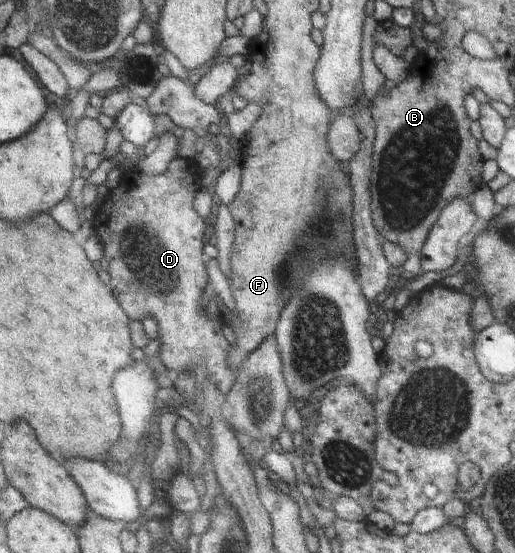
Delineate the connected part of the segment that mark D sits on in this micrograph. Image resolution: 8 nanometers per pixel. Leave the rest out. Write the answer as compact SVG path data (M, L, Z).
M174 157L163 173L147 175L137 169L130 169L124 174L113 194L95 211L92 223L95 233L104 248L104 259L108 261L110 291L117 295L117 302L128 312L131 318L146 319L153 316L159 327L160 351L157 359L166 369L174 369L180 374L193 369L195 377L205 376L212 380L223 394L236 381L236 370L229 367L228 341L220 325L222 321L208 321L202 317L198 300L206 285L206 267L202 261L204 245L204 221L192 209L196 195L196 181L199 169L196 161Z

